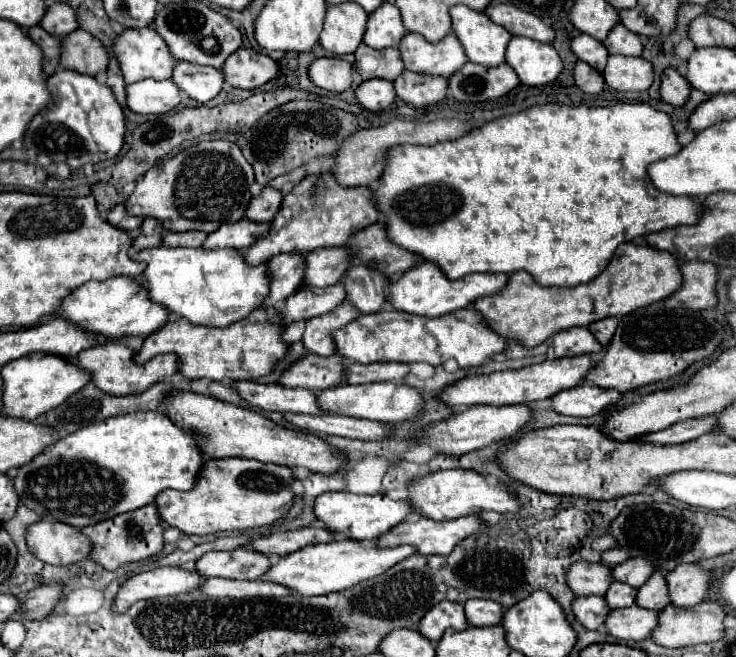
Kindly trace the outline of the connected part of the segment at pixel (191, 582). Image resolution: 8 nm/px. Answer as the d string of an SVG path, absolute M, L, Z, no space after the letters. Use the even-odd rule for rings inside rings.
M163 566L149 572L141 572L123 582L113 602L113 610L125 612L137 600L195 592L195 586L199 586L199 582L205 582L205 578L199 578L199 574L181 566Z

